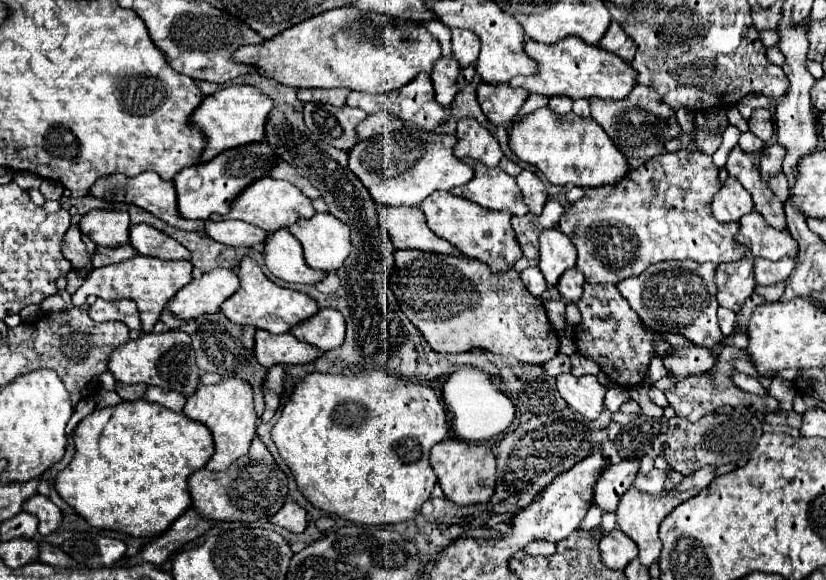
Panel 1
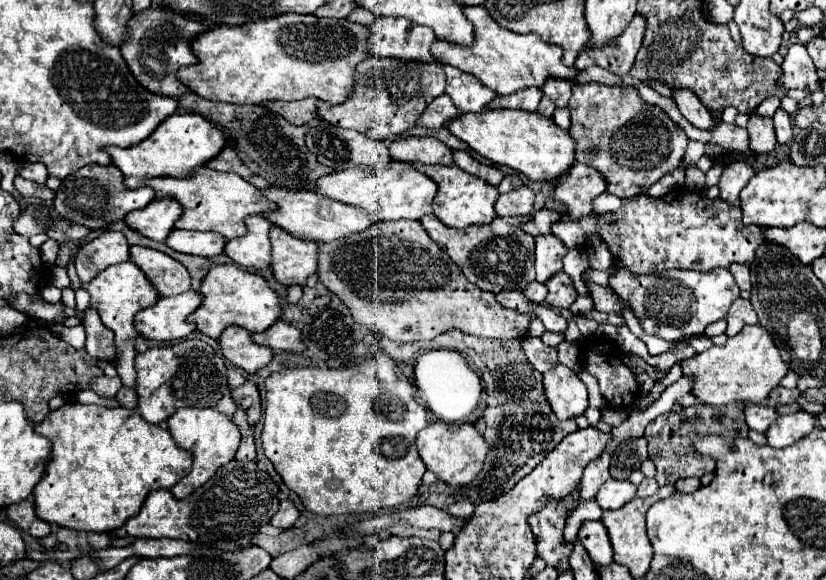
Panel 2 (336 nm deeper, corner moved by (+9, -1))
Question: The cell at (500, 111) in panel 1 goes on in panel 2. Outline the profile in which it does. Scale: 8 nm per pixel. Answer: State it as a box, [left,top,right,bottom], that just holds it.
[486,90,542,112]

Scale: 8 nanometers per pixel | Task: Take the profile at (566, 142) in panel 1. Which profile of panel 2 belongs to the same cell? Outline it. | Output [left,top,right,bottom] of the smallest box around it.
[448,110,574,180]

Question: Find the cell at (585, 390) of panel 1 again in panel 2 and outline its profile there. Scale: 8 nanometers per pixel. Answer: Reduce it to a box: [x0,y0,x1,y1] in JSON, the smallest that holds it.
[544,364,588,420]

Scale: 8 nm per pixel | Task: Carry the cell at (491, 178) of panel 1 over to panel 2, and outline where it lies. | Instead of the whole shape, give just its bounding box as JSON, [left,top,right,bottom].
[414,162,500,228]

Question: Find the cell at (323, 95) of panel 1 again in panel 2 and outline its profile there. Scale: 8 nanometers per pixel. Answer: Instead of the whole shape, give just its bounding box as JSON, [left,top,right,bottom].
[266,98,318,124]

